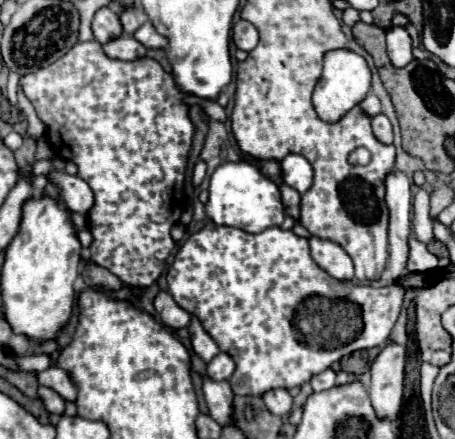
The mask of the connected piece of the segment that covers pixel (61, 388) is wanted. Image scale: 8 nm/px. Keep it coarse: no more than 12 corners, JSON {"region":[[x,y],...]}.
{"region":[[62,368],[40,372],[38,384],[56,390],[68,402],[78,398],[76,386]]}

